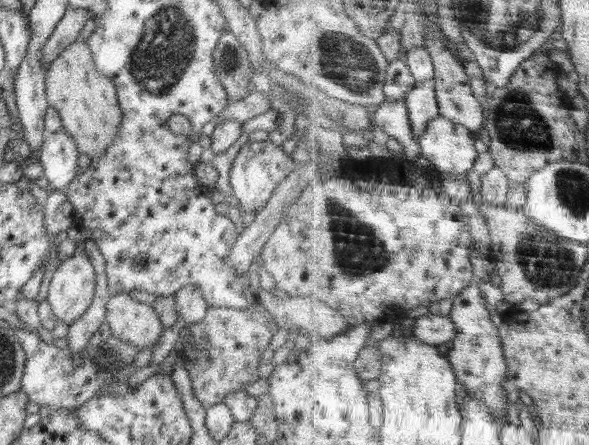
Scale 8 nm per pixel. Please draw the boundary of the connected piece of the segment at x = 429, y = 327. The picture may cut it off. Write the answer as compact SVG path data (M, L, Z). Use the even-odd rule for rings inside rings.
M429 313L427 316L416 319L413 337L428 345L439 346L453 342L457 334L457 325L451 316L443 317L443 315Z

